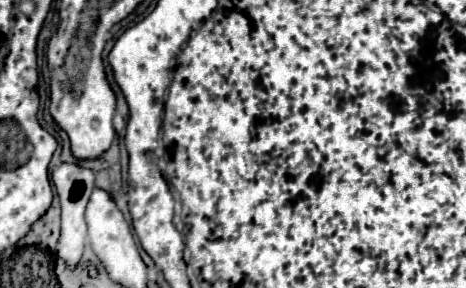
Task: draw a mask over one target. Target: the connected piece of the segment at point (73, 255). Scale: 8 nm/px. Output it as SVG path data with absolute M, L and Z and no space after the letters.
M58 164L58 168L52 172L52 182L56 186L56 192L58 192L58 198L60 198L60 206L62 206L62 232L60 232L60 240L58 240L56 252L66 262L66 266L70 270L74 270L74 268L78 268L80 258L84 254L84 246L86 246L84 212L86 212L86 204L90 200L90 194L94 190L94 174L90 170L84 170L78 164Z

